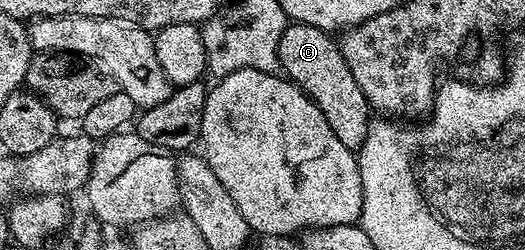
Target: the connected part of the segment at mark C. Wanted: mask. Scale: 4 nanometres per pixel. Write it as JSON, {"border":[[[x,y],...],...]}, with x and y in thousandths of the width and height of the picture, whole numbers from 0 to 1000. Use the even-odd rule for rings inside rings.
{"border":[[[585,88],[550,92],[530,184],[530,248],[543,308],[570,340],[613,440],[621,488],[650,560],[651,584],[684,604],[693,580],[709,484],[709,432],[651,228],[646,172],[630,132]]]}

